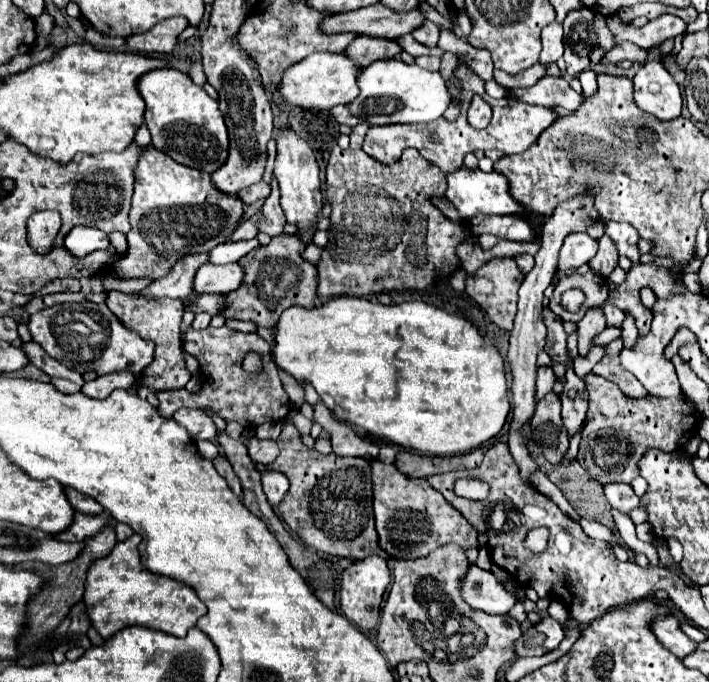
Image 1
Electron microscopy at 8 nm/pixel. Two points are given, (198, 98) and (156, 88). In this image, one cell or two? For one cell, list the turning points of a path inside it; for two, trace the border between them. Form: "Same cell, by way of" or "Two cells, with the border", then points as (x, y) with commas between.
Same cell, by way of (197, 99)

